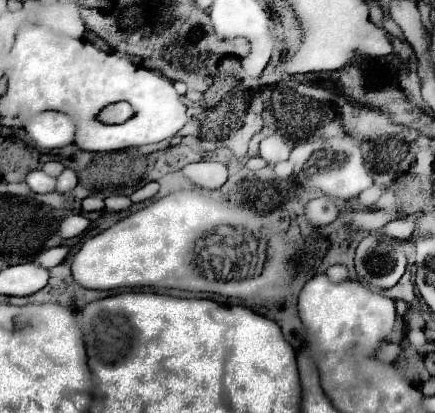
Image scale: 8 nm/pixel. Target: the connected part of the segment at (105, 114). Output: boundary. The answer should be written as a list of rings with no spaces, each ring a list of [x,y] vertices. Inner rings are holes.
[[[118,102],[118,104],[106,106],[106,108],[98,114],[98,120],[104,122],[104,124],[122,124],[122,122],[126,122],[130,116],[132,116],[130,104]]]

